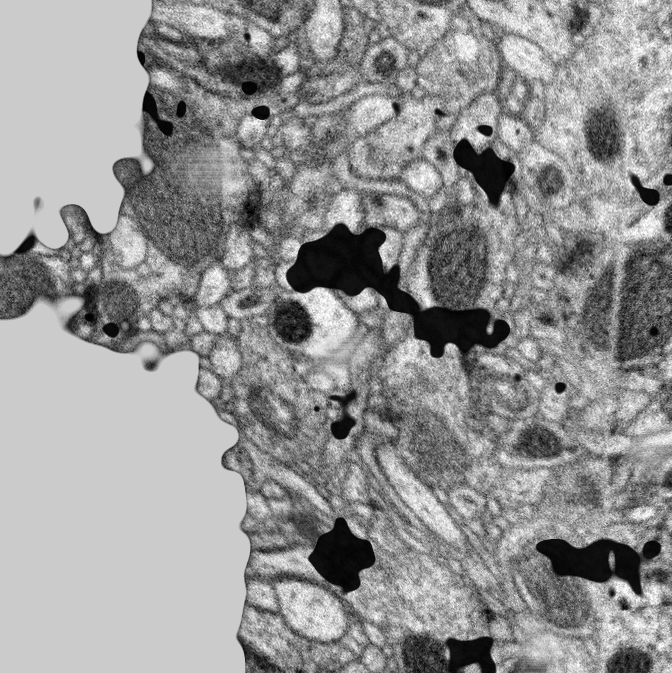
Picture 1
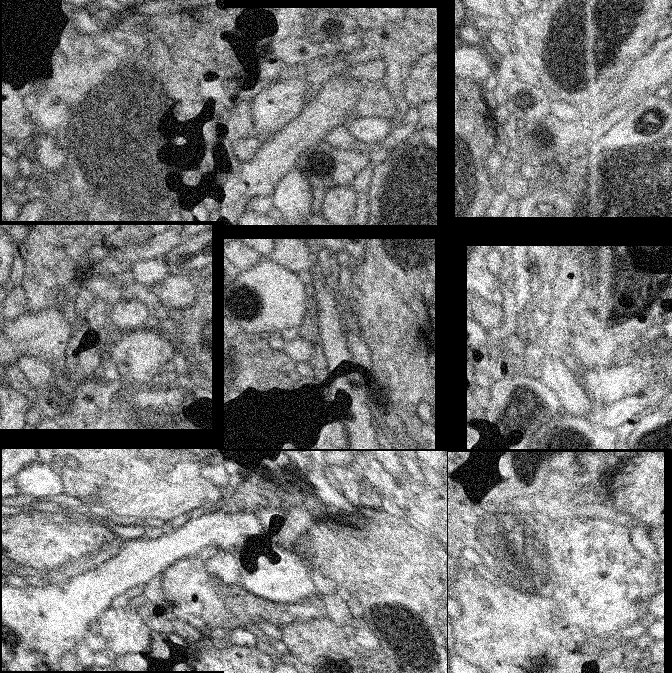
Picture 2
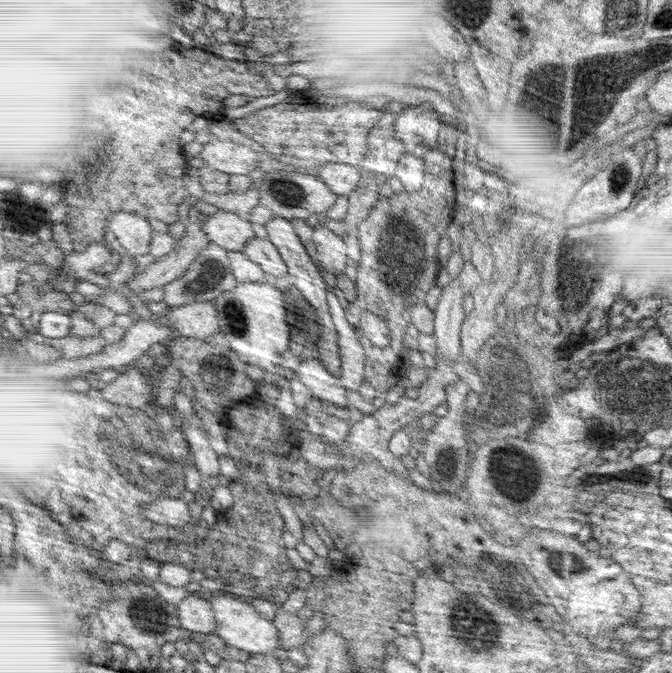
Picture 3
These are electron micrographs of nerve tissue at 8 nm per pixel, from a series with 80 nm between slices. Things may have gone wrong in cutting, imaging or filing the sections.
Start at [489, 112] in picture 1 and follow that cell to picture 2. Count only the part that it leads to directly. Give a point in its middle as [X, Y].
[418, 86]

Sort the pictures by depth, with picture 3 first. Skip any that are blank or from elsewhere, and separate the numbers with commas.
3, 2, 1

